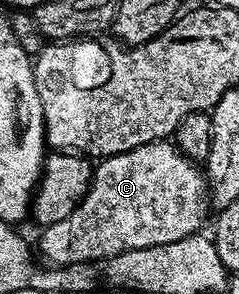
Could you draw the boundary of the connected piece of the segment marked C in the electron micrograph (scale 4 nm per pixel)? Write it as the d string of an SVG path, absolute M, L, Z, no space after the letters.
M174 142L146 143L125 153L108 155L100 163L103 164L94 168L87 195L73 209L73 213L57 224L42 228L39 251L43 254L44 264L51 267L68 267L74 263L98 264L127 250L179 241L183 237L196 234L202 228L199 226L202 225L207 211L209 212L209 192L205 186L205 175L200 168L199 171L195 168L198 167L196 160L183 154Z

